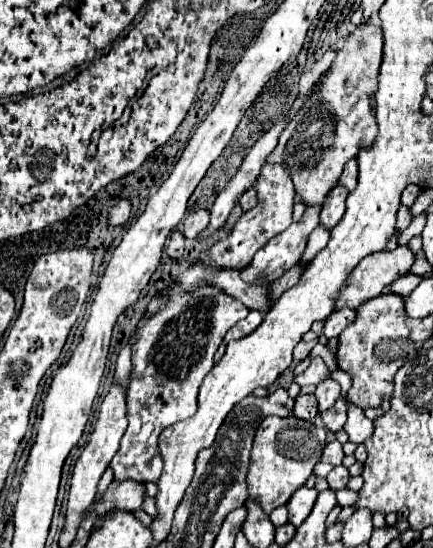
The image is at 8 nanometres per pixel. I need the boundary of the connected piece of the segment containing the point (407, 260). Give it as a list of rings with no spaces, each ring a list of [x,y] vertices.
[[[400,245],[394,251],[378,251],[358,263],[348,277],[348,285],[342,289],[336,309],[358,309],[364,301],[378,297],[392,281],[402,277],[414,265],[416,255],[408,245]]]

